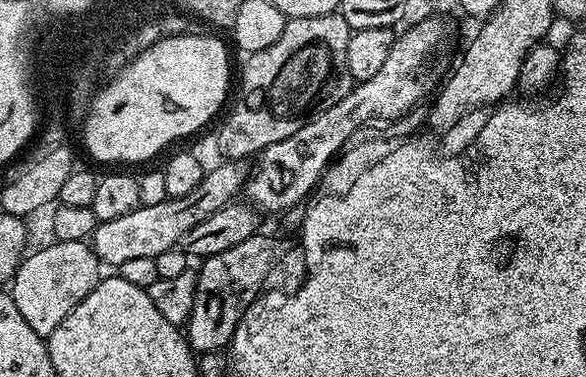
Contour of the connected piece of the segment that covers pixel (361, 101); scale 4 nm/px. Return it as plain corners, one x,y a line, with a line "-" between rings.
423,18
404,34
400,33
377,76
352,85
350,92
337,100
333,108
325,108
325,112
308,118
304,126
293,132
293,136
269,144
269,148
258,155
256,162
259,163
253,166
247,179
246,201
256,210
268,210
271,214
298,207
303,202
302,198
318,184
331,157
333,162
336,155
363,130
361,128
366,122
374,118
396,120
415,106
426,103
444,81
452,62
451,34
441,19

